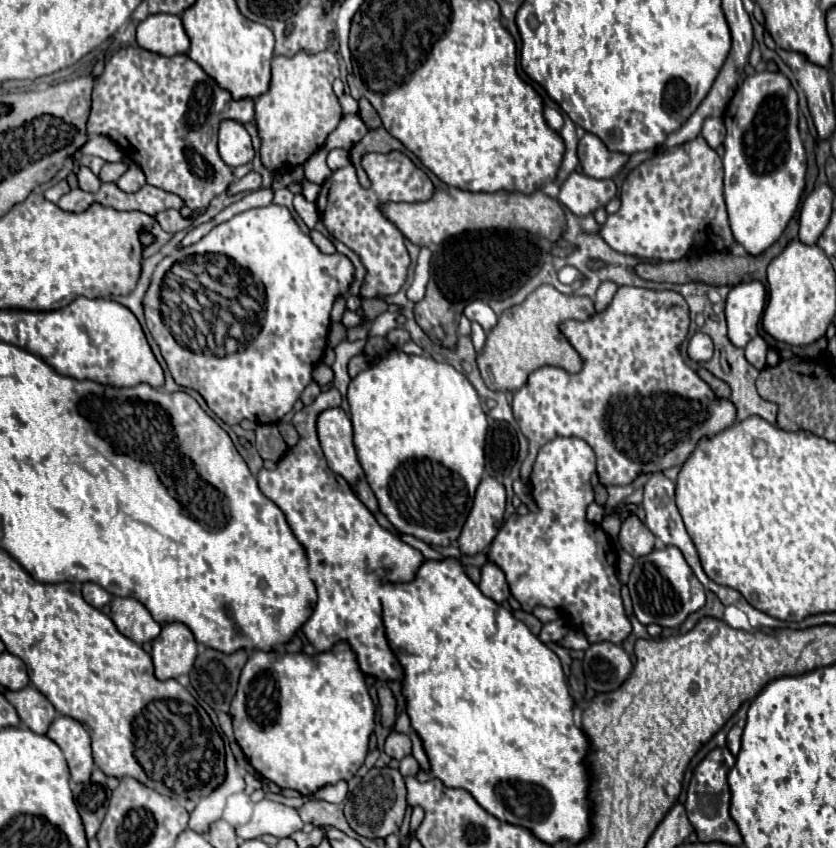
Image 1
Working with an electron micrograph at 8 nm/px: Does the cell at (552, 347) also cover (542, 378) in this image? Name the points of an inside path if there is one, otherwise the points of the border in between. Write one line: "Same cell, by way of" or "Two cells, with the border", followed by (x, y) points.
Two cells, with the border (517, 390), (525, 385), (533, 371), (547, 365), (573, 373)

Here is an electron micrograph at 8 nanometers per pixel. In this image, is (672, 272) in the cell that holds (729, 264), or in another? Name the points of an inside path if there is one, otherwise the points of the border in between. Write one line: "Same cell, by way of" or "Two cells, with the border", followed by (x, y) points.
Same cell, by way of (701, 267)

